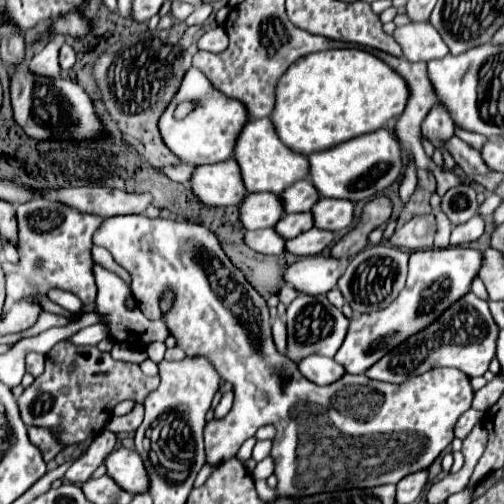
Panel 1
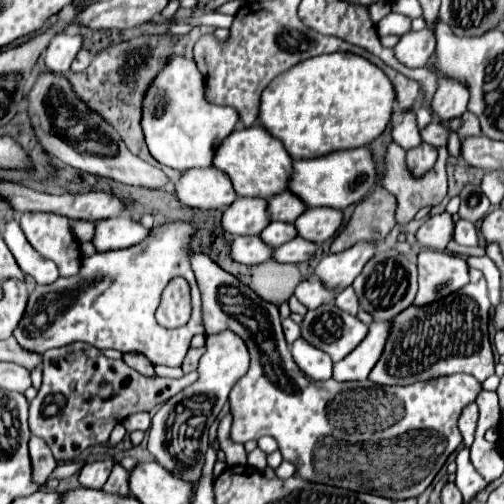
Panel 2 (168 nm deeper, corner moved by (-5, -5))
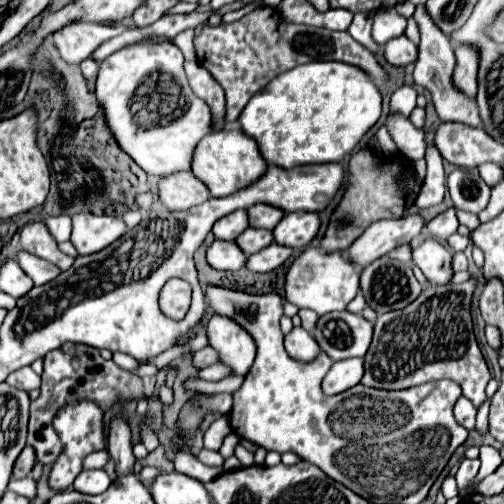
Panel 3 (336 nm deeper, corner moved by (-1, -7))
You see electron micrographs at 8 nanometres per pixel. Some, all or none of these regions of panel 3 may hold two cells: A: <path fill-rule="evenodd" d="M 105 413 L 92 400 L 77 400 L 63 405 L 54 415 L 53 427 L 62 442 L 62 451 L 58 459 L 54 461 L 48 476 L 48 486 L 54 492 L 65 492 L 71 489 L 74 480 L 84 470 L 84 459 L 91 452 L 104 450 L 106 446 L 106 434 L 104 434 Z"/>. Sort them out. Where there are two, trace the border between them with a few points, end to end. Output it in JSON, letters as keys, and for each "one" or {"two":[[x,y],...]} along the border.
{"A":"one"}

